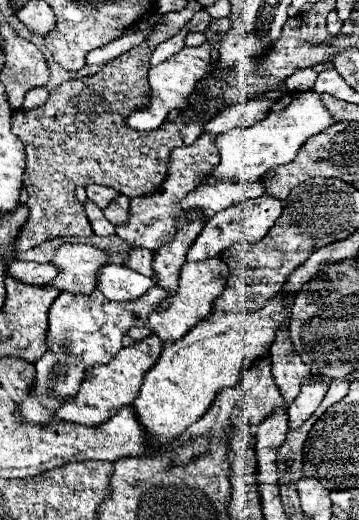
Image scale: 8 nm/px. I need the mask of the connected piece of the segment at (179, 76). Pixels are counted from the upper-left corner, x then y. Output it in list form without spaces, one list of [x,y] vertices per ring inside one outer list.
[[[205,42],[197,48],[185,46],[174,56],[151,68],[148,72],[148,81],[151,84],[151,106],[147,110],[133,112],[127,118],[127,126],[135,128],[135,130],[155,130],[167,120],[171,110],[177,110],[177,104],[187,104],[197,82],[203,80],[207,74],[207,64],[211,62],[211,50],[213,50],[213,46],[209,42]]]

